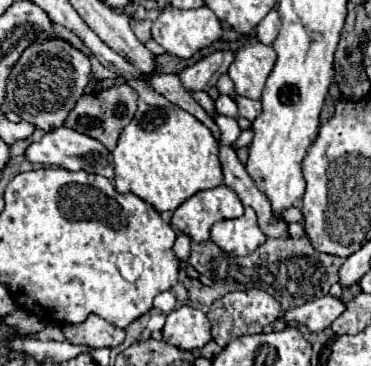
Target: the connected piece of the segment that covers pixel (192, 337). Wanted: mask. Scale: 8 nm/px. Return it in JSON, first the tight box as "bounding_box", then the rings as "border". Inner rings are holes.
{"bounding_box":[163,306,211,350],"border":[[[181,306],[167,314],[163,340],[183,350],[203,348],[211,340],[211,322],[201,310]]]}

